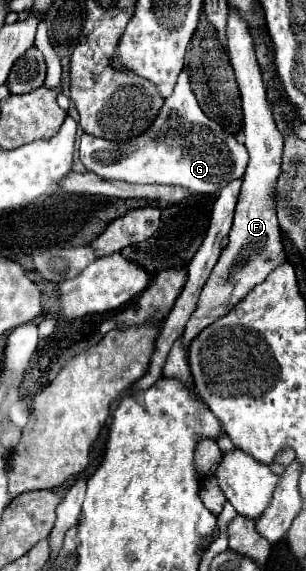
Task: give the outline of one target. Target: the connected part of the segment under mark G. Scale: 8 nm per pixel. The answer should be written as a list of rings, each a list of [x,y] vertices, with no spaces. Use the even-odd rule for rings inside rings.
[[[183,67],[183,71],[177,77],[177,85],[171,93],[171,97],[165,99],[165,105],[161,109],[161,113],[157,115],[157,119],[153,121],[153,125],[149,127],[147,133],[139,135],[137,139],[131,139],[127,143],[111,143],[93,135],[83,133],[81,135],[81,143],[79,143],[79,159],[81,163],[97,173],[99,177],[105,179],[123,179],[129,183],[159,183],[159,185],[179,185],[185,187],[193,193],[205,193],[205,195],[213,195],[219,193],[219,189],[223,189],[227,183],[241,179],[245,169],[247,169],[247,161],[249,155],[245,153],[245,145],[239,143],[235,139],[235,135],[227,133],[219,123],[211,121],[199,107],[193,91],[191,91],[191,69]]]

